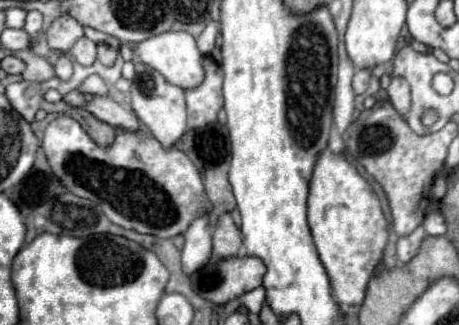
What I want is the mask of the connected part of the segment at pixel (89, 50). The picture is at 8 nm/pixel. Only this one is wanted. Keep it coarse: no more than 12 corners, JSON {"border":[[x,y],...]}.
{"border":[[83,36],[69,50],[75,62],[91,66],[97,44]]}

